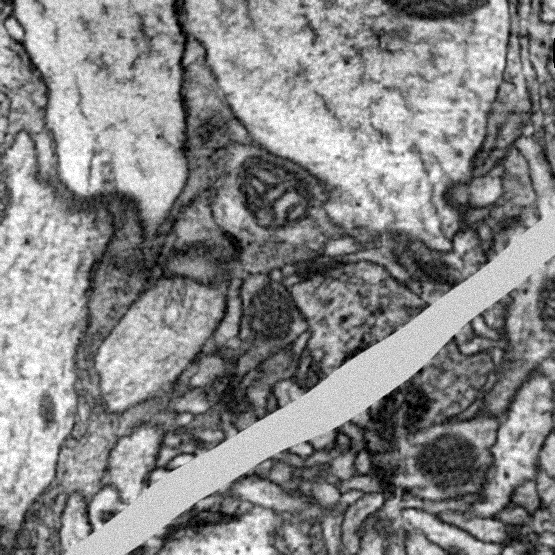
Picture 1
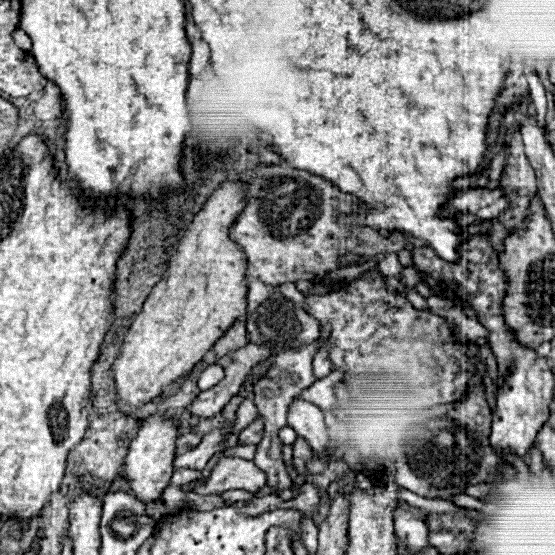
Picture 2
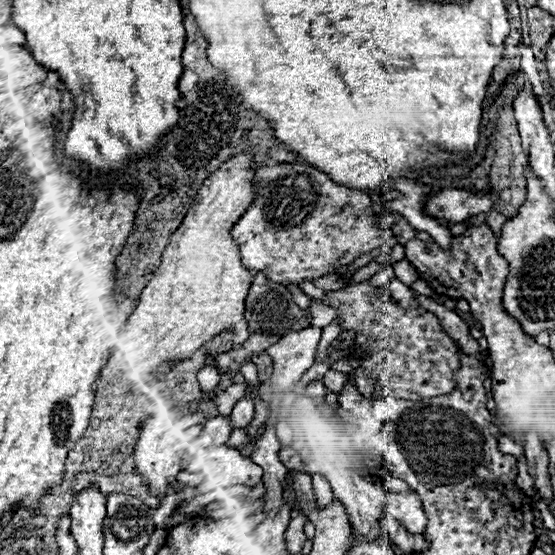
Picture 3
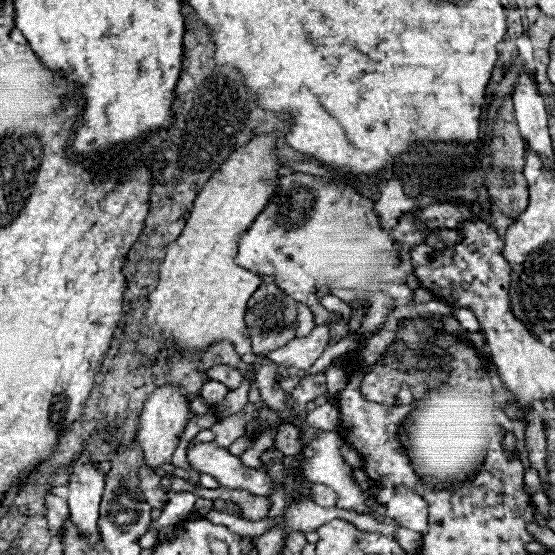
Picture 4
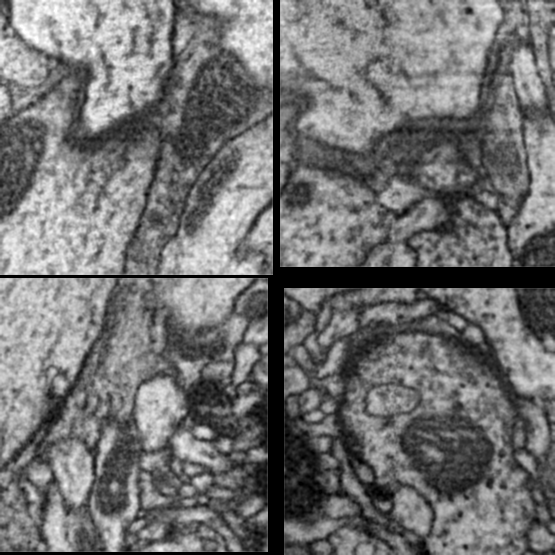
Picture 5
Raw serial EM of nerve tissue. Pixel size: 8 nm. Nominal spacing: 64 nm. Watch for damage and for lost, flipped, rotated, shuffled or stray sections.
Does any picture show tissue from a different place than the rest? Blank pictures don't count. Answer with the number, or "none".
none

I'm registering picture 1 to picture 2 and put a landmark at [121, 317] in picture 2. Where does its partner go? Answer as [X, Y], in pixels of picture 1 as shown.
[112, 306]

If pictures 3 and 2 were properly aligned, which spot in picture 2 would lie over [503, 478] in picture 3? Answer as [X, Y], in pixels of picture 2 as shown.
[506, 484]

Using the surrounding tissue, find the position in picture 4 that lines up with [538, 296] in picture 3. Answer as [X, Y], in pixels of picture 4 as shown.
[541, 302]

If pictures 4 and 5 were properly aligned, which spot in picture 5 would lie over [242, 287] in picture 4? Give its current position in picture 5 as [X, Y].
[232, 283]

